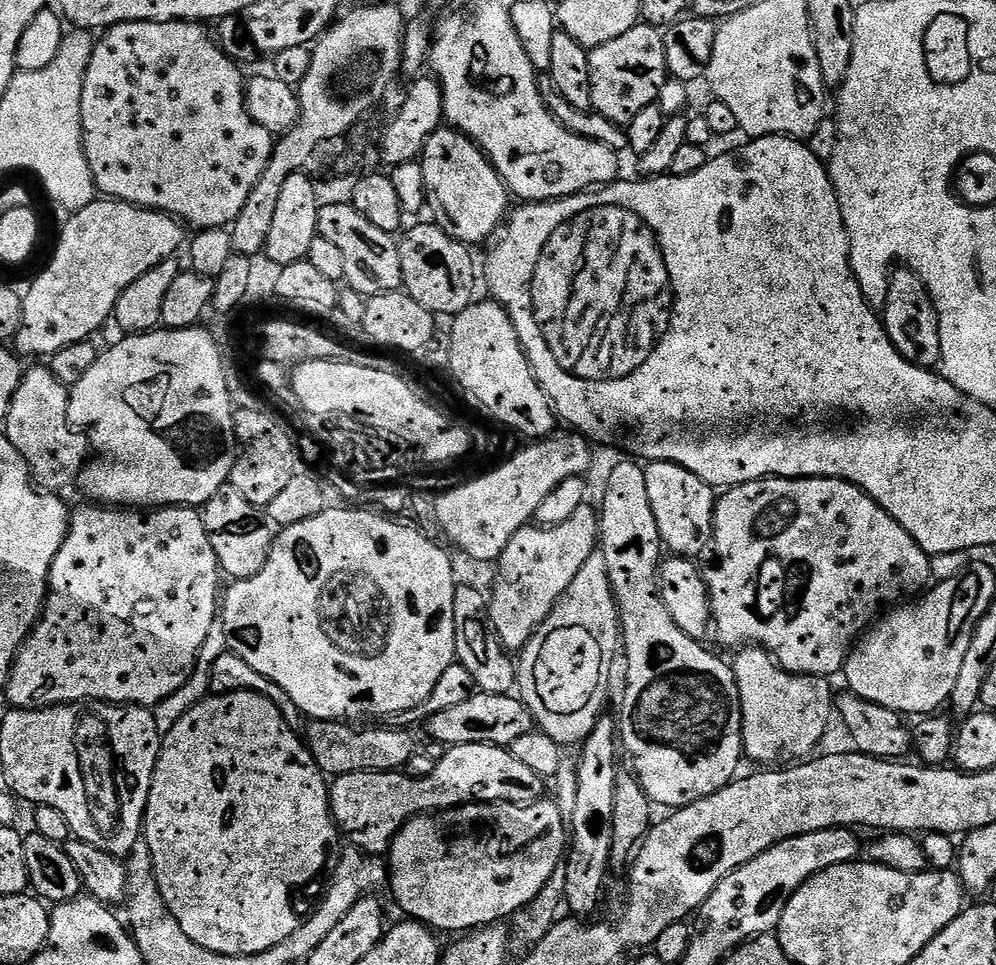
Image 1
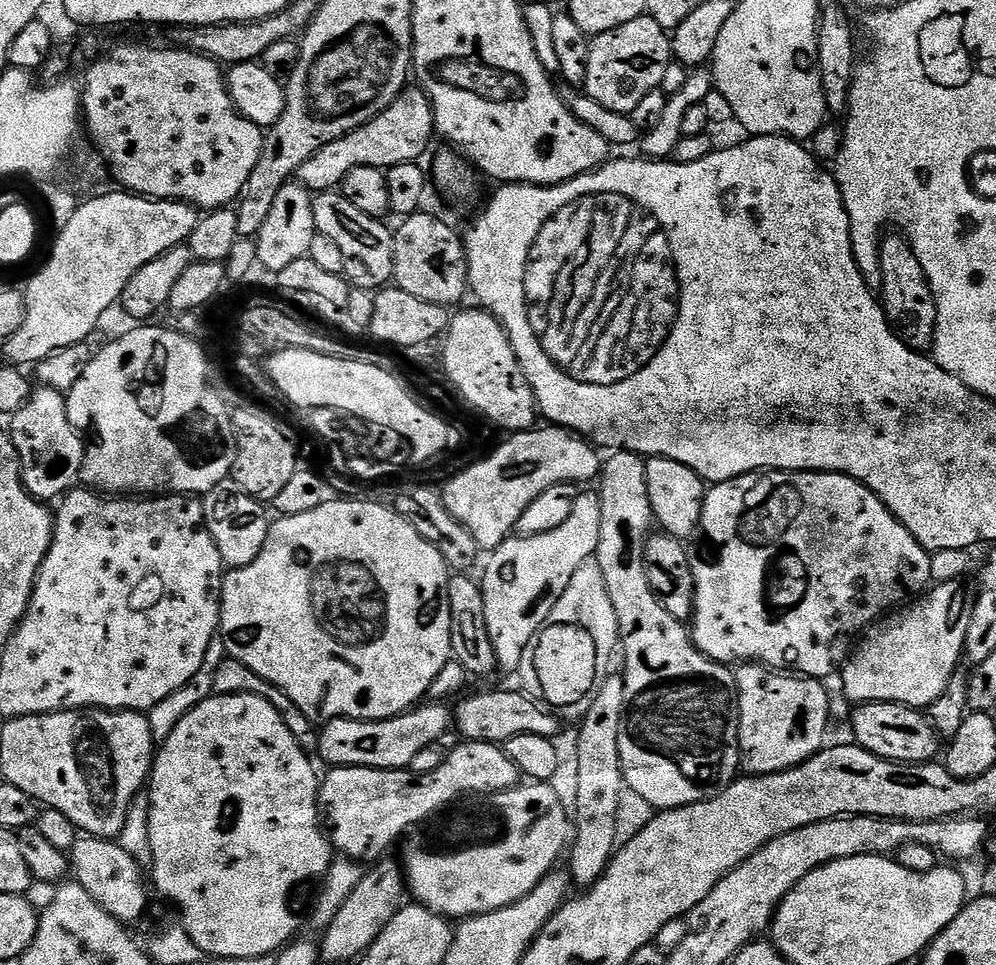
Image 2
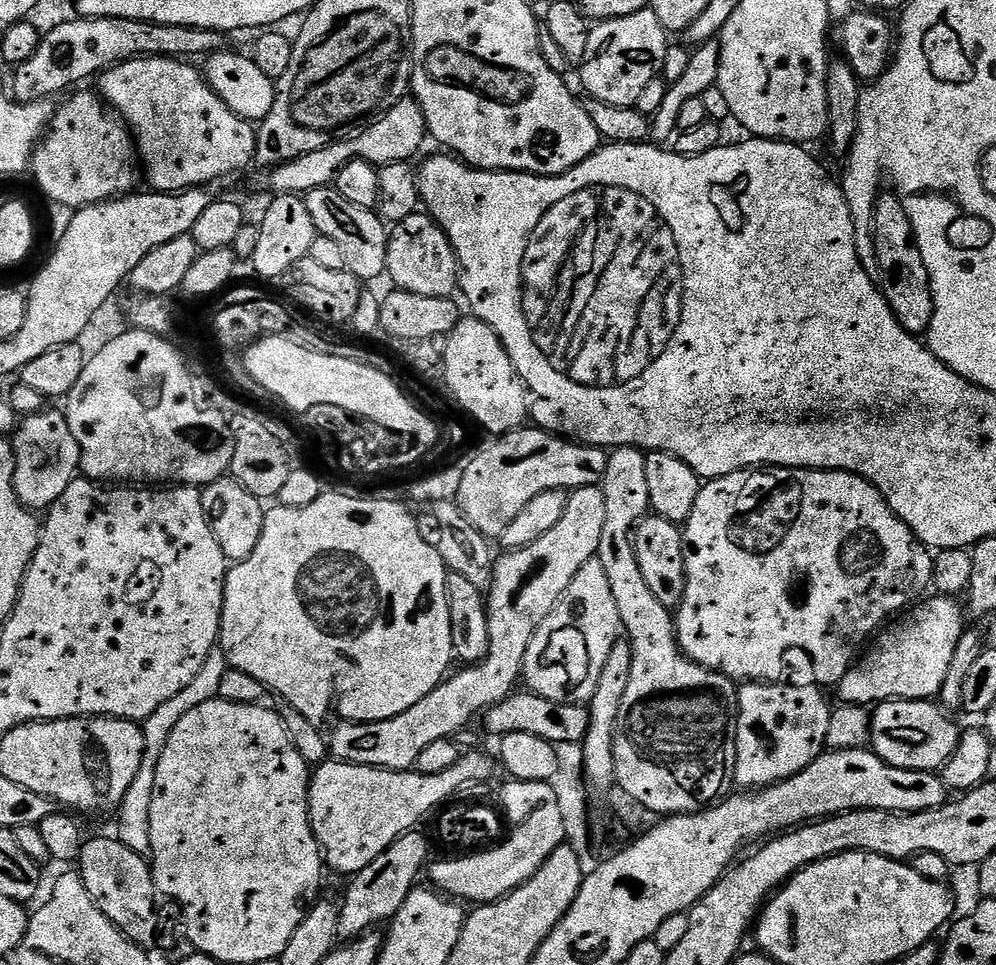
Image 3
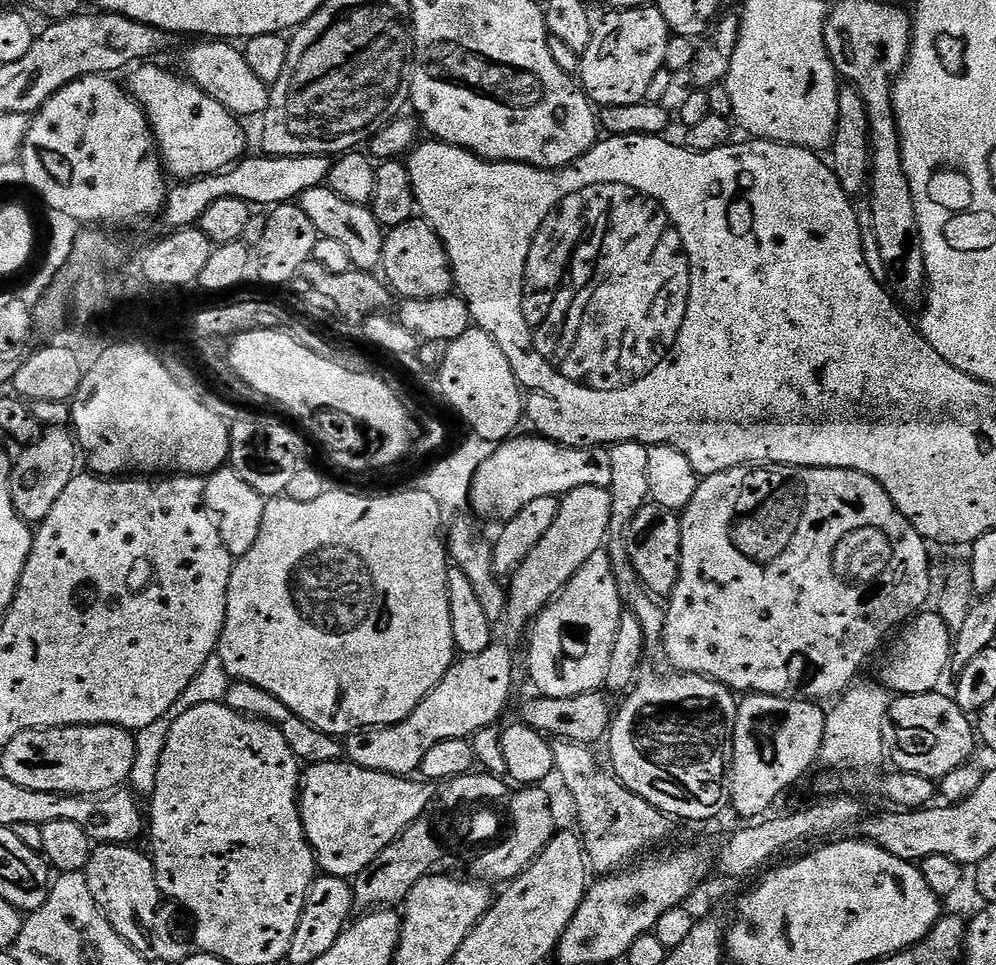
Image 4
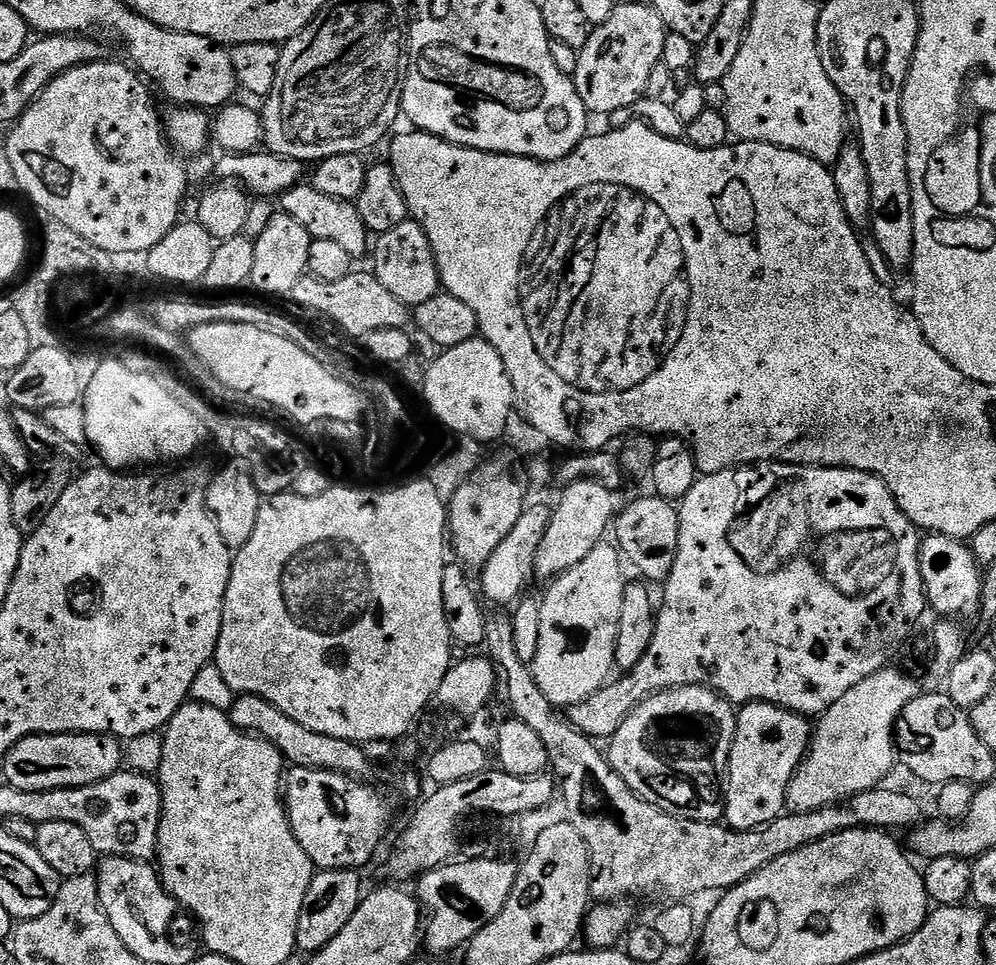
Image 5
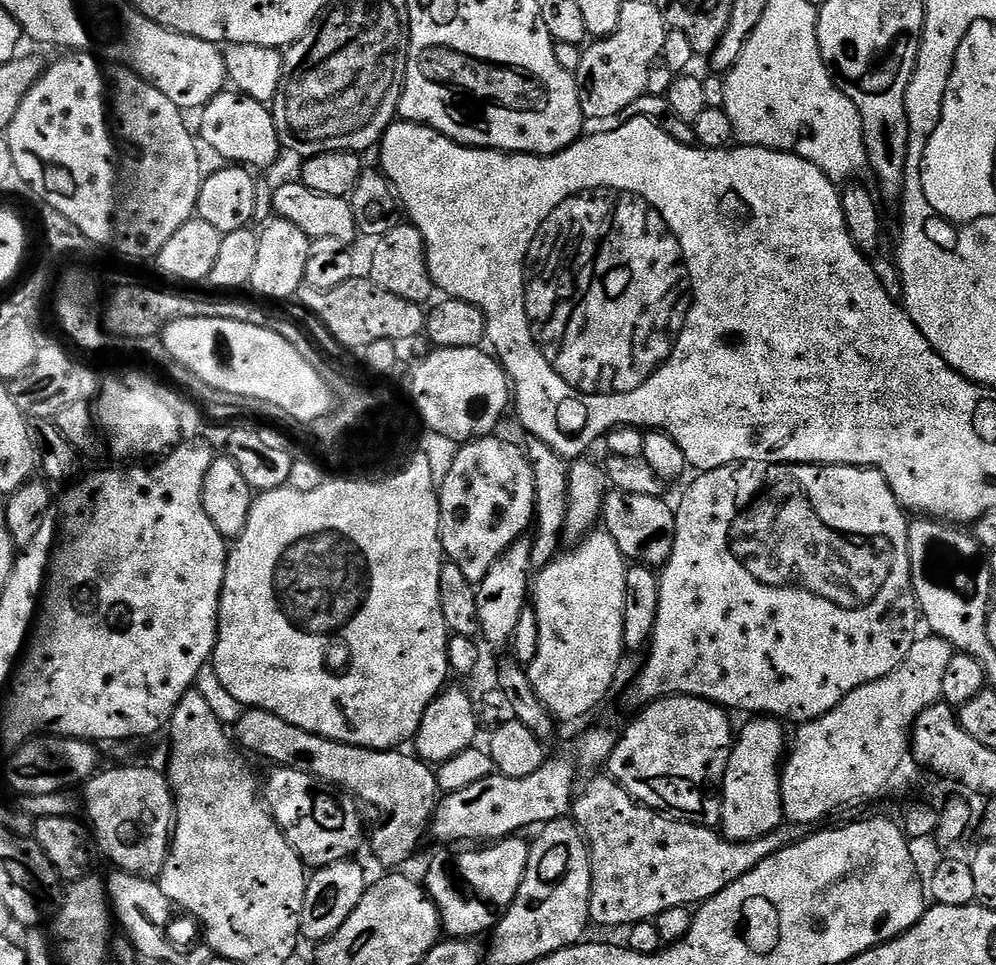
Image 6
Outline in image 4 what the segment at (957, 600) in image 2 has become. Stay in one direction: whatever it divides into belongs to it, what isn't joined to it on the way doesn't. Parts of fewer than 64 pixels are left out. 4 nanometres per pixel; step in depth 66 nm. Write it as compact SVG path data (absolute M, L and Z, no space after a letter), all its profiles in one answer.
M935 611L927 612L917 615L899 633L900 641L893 646L892 653L884 664L882 684L893 693L913 696L935 692L941 687L940 679L943 678L944 671L949 671L954 651L954 633L948 629L946 622Z

